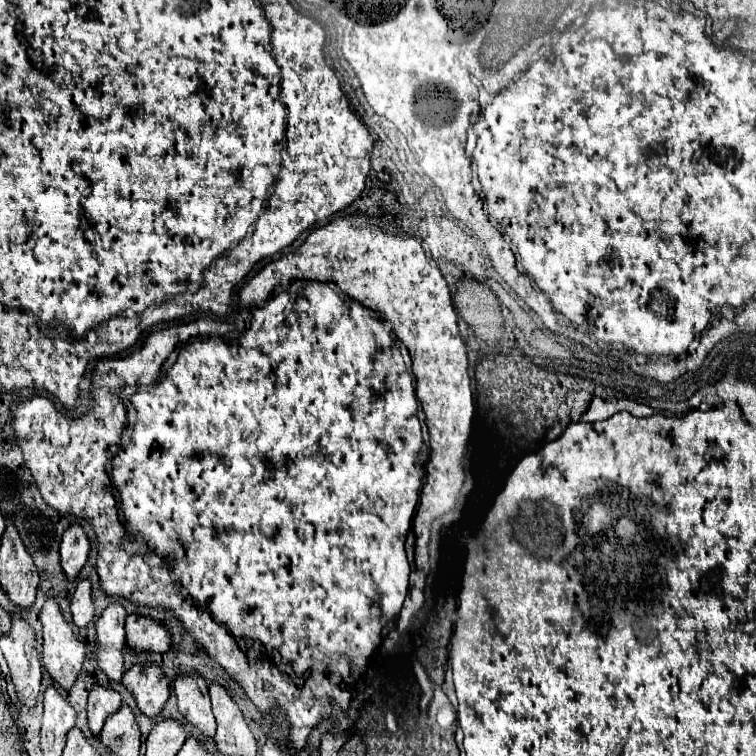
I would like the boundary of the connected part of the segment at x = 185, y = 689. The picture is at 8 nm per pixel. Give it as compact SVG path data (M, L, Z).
M180 676L174 682L174 690L178 696L178 712L196 726L206 738L214 738L216 720L210 708L208 686L200 676Z

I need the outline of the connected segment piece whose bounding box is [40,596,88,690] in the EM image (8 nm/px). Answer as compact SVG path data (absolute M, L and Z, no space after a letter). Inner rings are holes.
M50 596L46 598L46 604L40 612L40 622L42 622L42 636L44 636L44 642L42 642L42 656L40 656L40 662L42 666L48 670L48 674L52 676L52 680L56 684L60 684L64 690L70 690L70 686L74 684L80 668L82 668L82 662L84 662L84 654L86 654L86 648L88 644L84 640L80 640L70 624L64 620L62 612L60 612L60 606L58 602Z

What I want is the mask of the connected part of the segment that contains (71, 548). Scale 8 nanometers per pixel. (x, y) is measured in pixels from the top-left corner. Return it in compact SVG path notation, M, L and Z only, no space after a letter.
M72 524L64 532L62 544L60 544L60 564L68 582L76 580L82 566L86 564L88 552L90 552L90 542L88 542L86 532L82 530L82 526Z

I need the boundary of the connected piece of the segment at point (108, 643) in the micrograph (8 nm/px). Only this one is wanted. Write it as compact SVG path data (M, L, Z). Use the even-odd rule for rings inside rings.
M112 602L96 622L96 662L112 682L120 682L122 678L124 620L126 610L118 602Z

